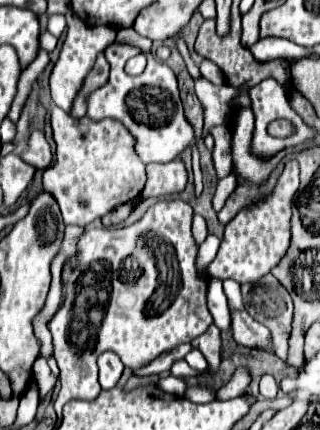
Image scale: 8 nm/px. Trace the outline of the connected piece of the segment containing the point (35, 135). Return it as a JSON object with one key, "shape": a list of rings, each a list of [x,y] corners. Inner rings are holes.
{"shape":[[[31,131],[29,151],[25,155],[21,155],[21,159],[27,161],[29,165],[33,165],[35,169],[47,169],[51,165],[53,151],[41,131]]]}

